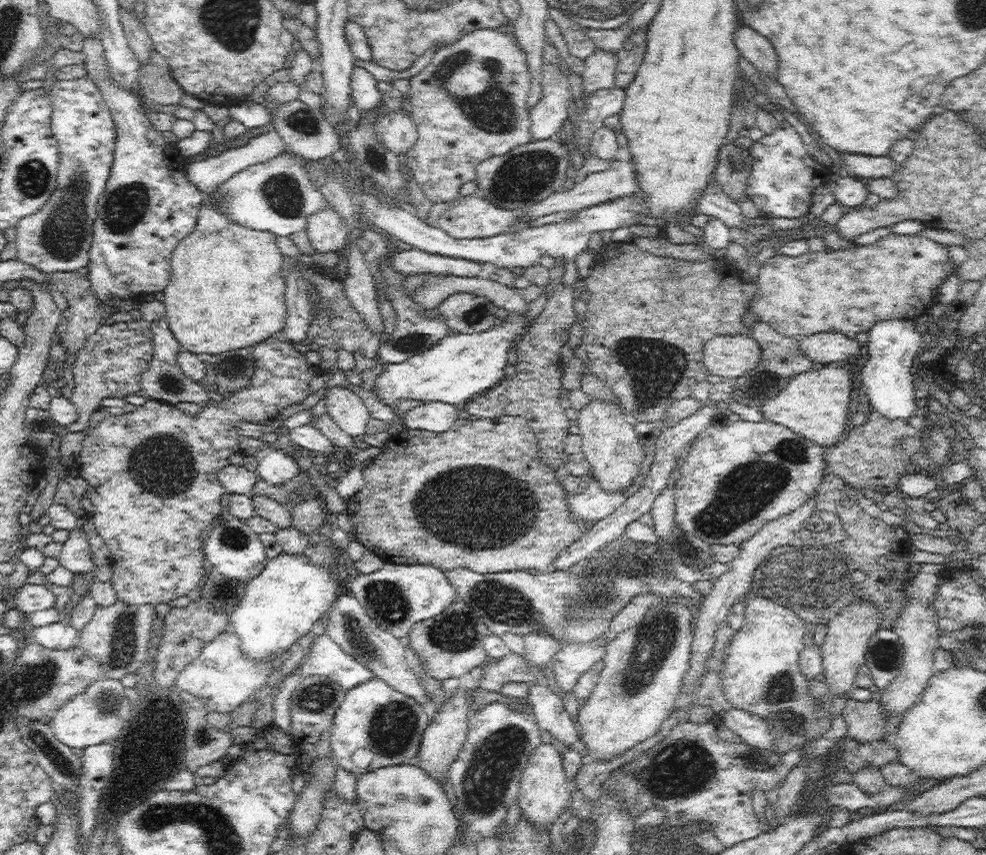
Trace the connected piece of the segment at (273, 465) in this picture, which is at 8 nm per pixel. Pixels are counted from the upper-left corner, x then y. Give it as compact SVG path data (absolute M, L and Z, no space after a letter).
M278 447L260 449L254 454L257 460L256 473L266 482L279 485L288 482L300 473L296 460Z

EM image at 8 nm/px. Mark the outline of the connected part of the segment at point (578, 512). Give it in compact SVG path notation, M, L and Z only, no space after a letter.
M591 475L586 479L588 480L586 489L568 493L568 504L574 521L582 521L582 525L585 523L594 525L618 509L618 506L626 500L624 494L628 488L606 492Z

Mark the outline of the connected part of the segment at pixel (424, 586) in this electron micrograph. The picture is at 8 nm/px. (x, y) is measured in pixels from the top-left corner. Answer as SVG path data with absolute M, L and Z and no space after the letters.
M385 563L372 574L355 572L348 588L366 609L370 620L396 638L409 638L413 624L438 616L457 600L456 590L450 585L445 573L436 566L422 564Z

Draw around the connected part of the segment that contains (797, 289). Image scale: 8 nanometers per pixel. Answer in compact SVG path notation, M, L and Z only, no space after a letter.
M919 235L888 236L868 244L851 244L848 248L812 252L800 256L786 256L780 251L766 259L755 280L757 291L750 299L750 309L758 321L764 322L780 334L792 338L803 338L818 332L835 330L855 339L856 334L868 332L878 322L891 319L923 320L933 306L934 296L946 278L952 276L954 263L950 259L949 247Z

